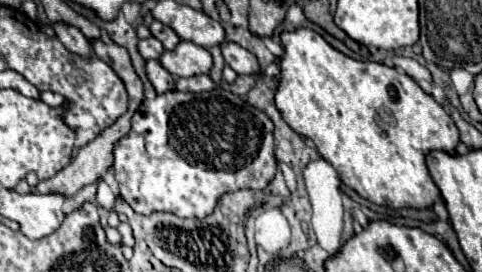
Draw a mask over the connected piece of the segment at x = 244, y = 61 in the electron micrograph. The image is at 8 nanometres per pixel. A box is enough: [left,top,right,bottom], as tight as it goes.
[221,41,259,73]

